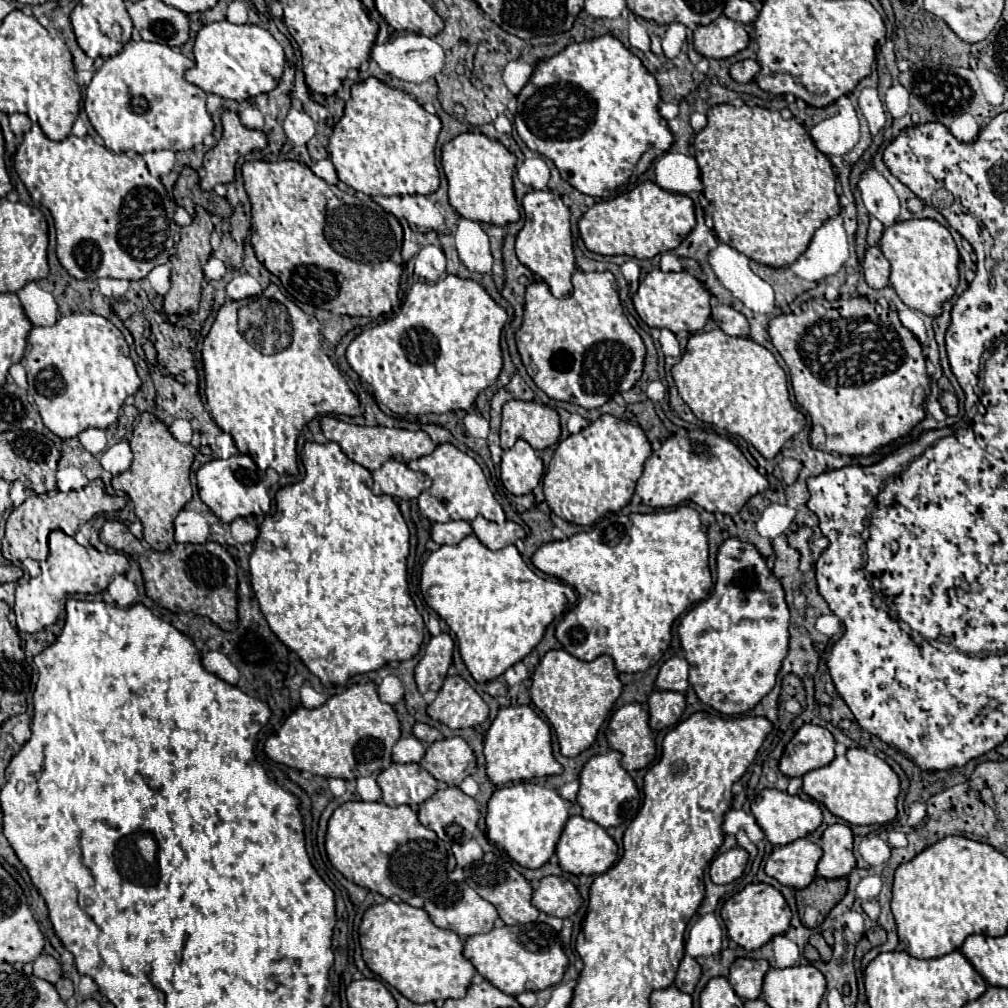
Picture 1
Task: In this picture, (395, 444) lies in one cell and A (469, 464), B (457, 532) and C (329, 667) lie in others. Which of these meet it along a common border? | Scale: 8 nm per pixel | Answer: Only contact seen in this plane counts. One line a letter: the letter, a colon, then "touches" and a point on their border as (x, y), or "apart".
A: touches (424, 455)
B: apart
C: touches (348, 456)

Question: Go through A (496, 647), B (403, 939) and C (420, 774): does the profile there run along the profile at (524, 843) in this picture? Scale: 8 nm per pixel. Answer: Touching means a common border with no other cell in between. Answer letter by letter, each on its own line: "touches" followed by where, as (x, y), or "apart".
A: apart
B: apart
C: apart

